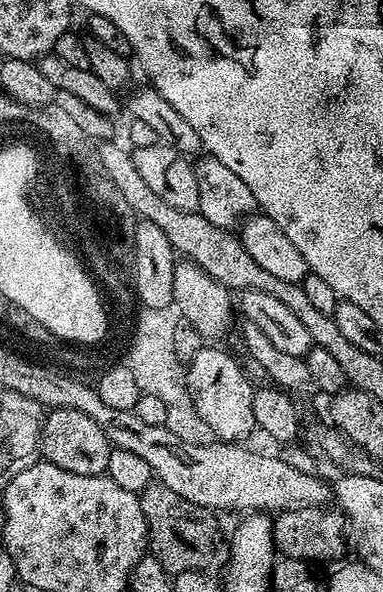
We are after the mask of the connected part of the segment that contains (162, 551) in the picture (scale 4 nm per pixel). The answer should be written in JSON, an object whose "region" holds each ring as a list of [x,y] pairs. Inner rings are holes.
{"region":[[[152,482],[140,494],[144,518],[146,519],[146,539],[149,555],[164,566],[167,574],[196,572],[209,569],[214,547],[218,544],[218,520],[211,509],[196,506],[188,498],[180,498],[176,490]]]}

